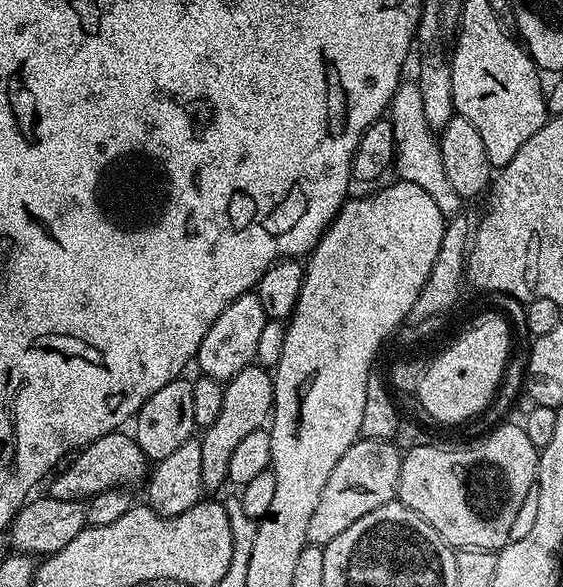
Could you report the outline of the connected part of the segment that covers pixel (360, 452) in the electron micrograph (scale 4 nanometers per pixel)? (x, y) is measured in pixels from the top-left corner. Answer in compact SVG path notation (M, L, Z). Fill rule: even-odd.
M360 437L351 448L347 448L347 452L343 452L343 456L339 456L339 464L335 464L331 476L327 476L327 484L323 484L323 493L319 495L319 504L315 504L311 524L307 524L305 540L308 545L323 548L327 544L331 544L331 540L335 540L335 536L339 536L339 532L351 528L351 524L355 524L355 520L363 520L363 516L367 516L367 512L375 512L375 508L394 501L403 454L400 449L397 451L393 445L392 441L380 442Z

